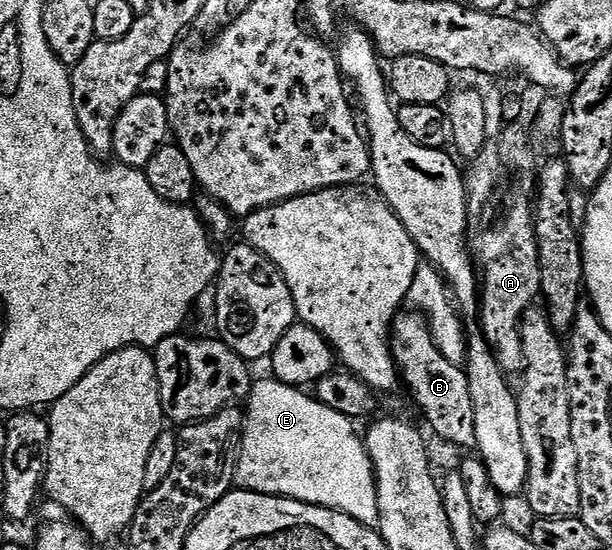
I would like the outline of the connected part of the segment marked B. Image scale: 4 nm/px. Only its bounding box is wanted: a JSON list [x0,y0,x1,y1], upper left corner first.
[390,314,477,448]

